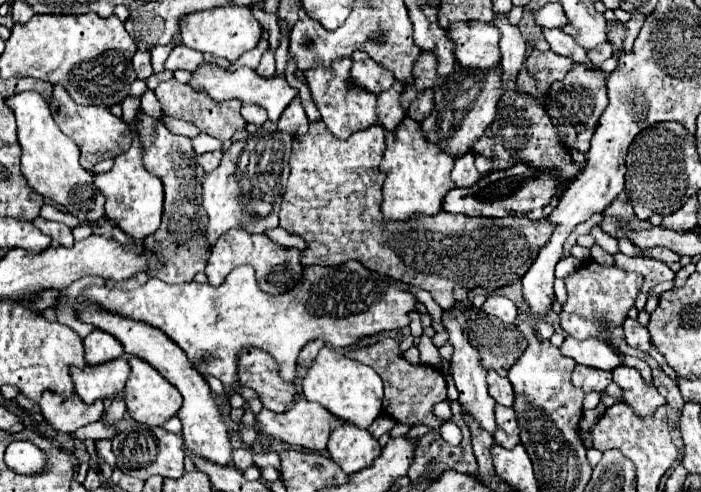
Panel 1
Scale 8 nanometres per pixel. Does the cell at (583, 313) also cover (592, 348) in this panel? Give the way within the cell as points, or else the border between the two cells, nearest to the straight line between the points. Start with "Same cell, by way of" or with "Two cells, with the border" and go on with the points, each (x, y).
Two cells, with the border (566, 335), (578, 339), (600, 337), (605, 338), (605, 340), (609, 342)

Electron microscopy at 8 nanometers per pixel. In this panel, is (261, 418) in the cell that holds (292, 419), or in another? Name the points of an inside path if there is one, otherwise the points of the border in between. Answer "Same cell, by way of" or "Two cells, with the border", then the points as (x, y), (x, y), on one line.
Same cell, by way of (285, 431)

